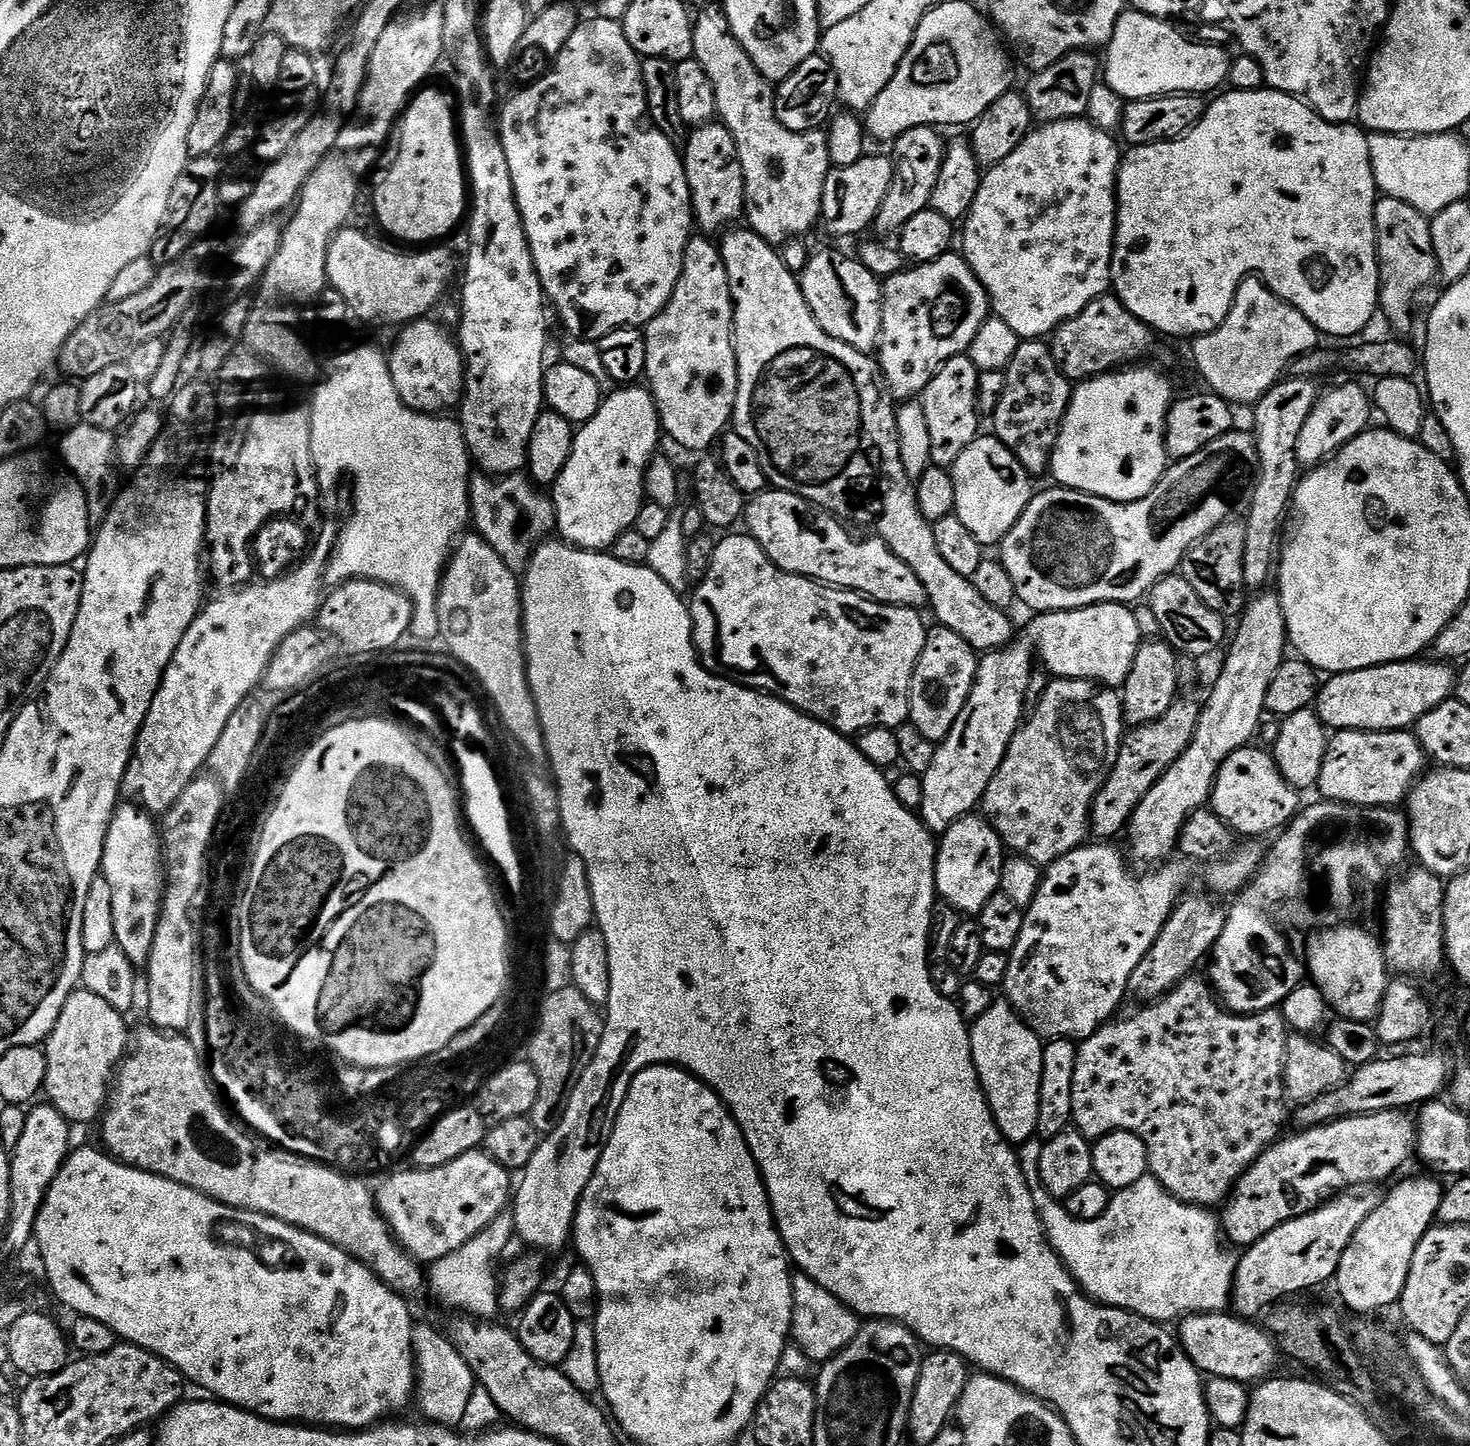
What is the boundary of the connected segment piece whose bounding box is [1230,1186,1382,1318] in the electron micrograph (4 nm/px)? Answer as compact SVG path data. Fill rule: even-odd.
M1365 1186L1357 1192L1341 1192L1305 1216L1279 1224L1257 1244L1251 1245L1245 1251L1248 1253L1244 1257L1241 1255L1236 1262L1231 1311L1237 1316L1256 1318L1264 1307L1267 1309L1285 1298L1299 1297L1296 1296L1299 1292L1308 1292L1327 1280L1329 1283L1335 1277L1342 1254L1346 1246L1350 1246L1358 1226L1362 1226L1362 1222L1366 1222L1379 1206L1382 1196L1376 1192L1379 1191L1372 1186Z

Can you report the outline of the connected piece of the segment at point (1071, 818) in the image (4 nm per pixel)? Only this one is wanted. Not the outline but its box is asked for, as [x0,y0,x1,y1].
[982,678,1126,866]

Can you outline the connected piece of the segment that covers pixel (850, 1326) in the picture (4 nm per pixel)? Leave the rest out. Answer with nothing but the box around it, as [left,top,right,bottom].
[791,1274,858,1360]

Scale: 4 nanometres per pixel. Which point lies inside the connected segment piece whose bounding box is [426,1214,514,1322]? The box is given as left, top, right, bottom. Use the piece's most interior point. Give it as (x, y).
(465, 1280)

